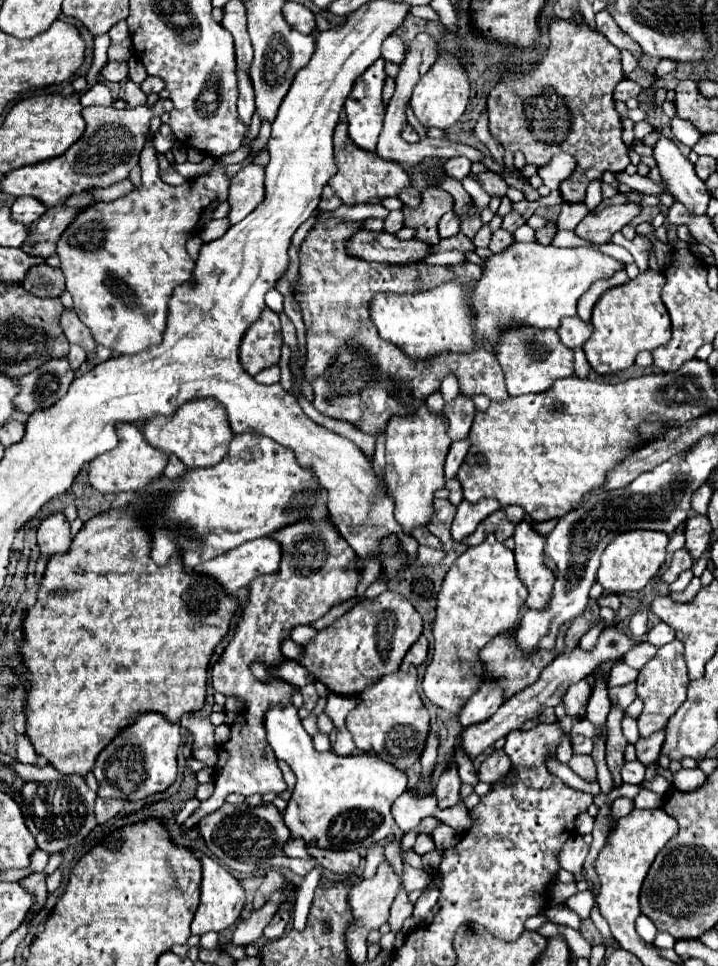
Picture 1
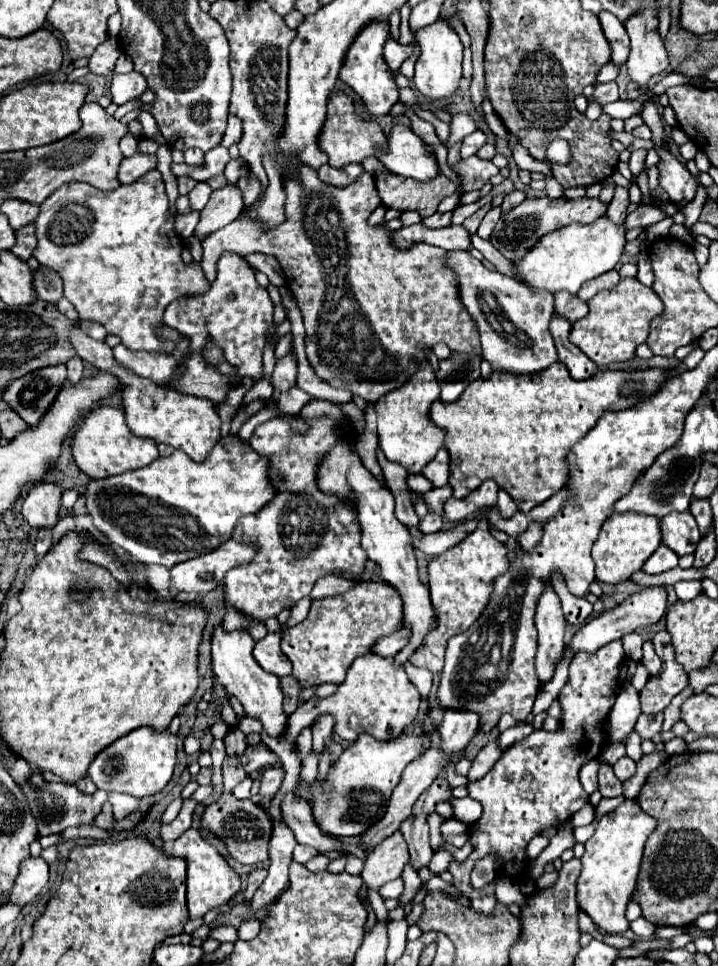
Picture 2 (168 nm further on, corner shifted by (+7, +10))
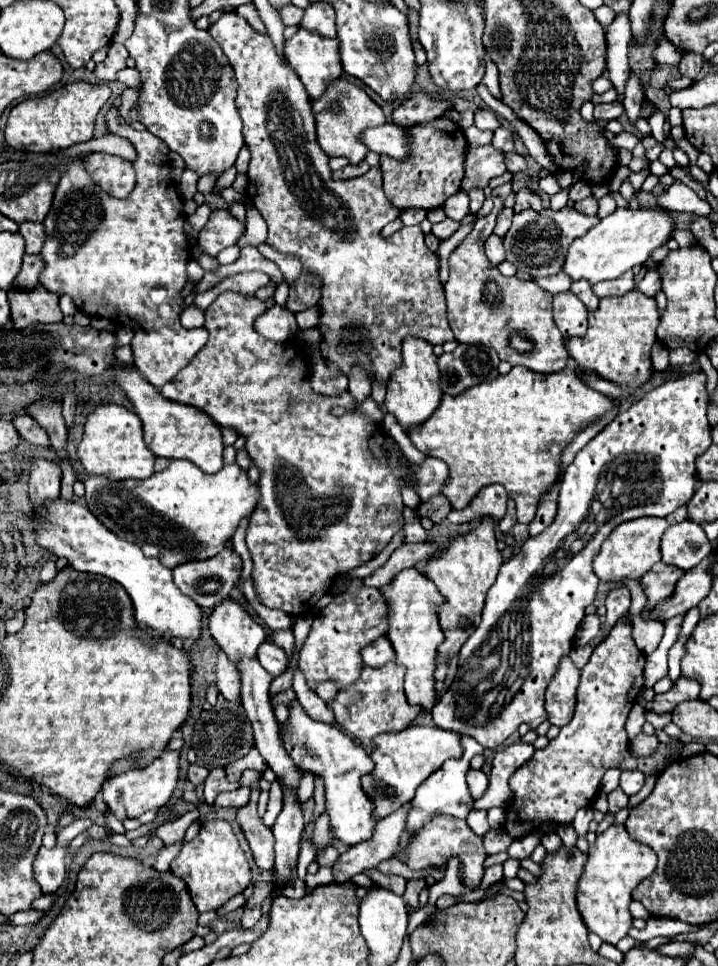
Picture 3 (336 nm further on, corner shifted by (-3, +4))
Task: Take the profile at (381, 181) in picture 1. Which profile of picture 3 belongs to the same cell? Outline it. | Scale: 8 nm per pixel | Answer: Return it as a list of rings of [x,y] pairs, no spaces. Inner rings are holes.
[[[336,79],[332,81],[332,85],[328,85],[328,89],[324,91],[324,95],[320,99],[310,99],[312,103],[312,113],[316,119],[316,141],[318,145],[332,157],[332,155],[340,155],[340,157],[348,157],[352,165],[360,163],[364,159],[364,155],[368,153],[366,145],[358,139],[358,135],[366,129],[366,127],[376,127],[386,123],[384,111],[368,97],[368,93],[358,87],[356,83],[350,83],[346,79]]]

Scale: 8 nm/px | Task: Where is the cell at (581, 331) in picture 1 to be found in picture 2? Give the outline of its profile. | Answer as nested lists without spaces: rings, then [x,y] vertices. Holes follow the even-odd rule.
[[[558,293],[556,303],[554,303],[554,313],[560,317],[566,317],[566,321],[576,323],[578,319],[586,317],[588,313],[588,305],[584,301],[580,301],[578,297],[572,297],[568,293]]]

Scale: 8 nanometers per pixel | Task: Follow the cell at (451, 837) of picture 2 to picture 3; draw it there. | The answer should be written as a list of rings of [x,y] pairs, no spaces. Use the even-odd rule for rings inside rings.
[[[438,815],[436,819],[428,822],[428,825],[414,835],[412,845],[408,851],[400,851],[398,855],[406,865],[412,869],[426,869],[426,867],[442,867],[448,863],[448,859],[458,857],[462,865],[462,885],[466,887],[478,887],[484,877],[484,859],[486,849],[482,845],[482,837],[478,837],[466,823],[466,819],[456,819],[450,815]]]

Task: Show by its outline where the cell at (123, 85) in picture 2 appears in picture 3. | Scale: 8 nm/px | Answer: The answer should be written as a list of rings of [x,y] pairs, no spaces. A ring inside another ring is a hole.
[[[126,67],[126,69],[122,69],[120,75],[118,75],[118,81],[126,83],[128,87],[136,87],[136,89],[140,89],[140,75],[138,75],[138,71],[136,71],[134,67]]]

